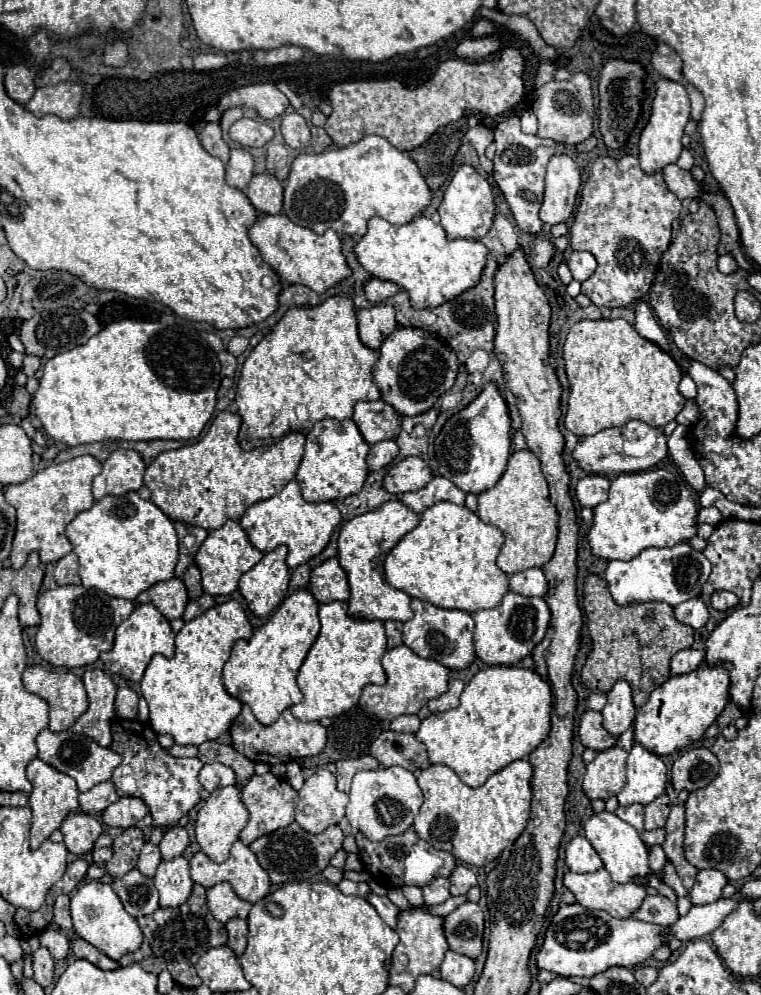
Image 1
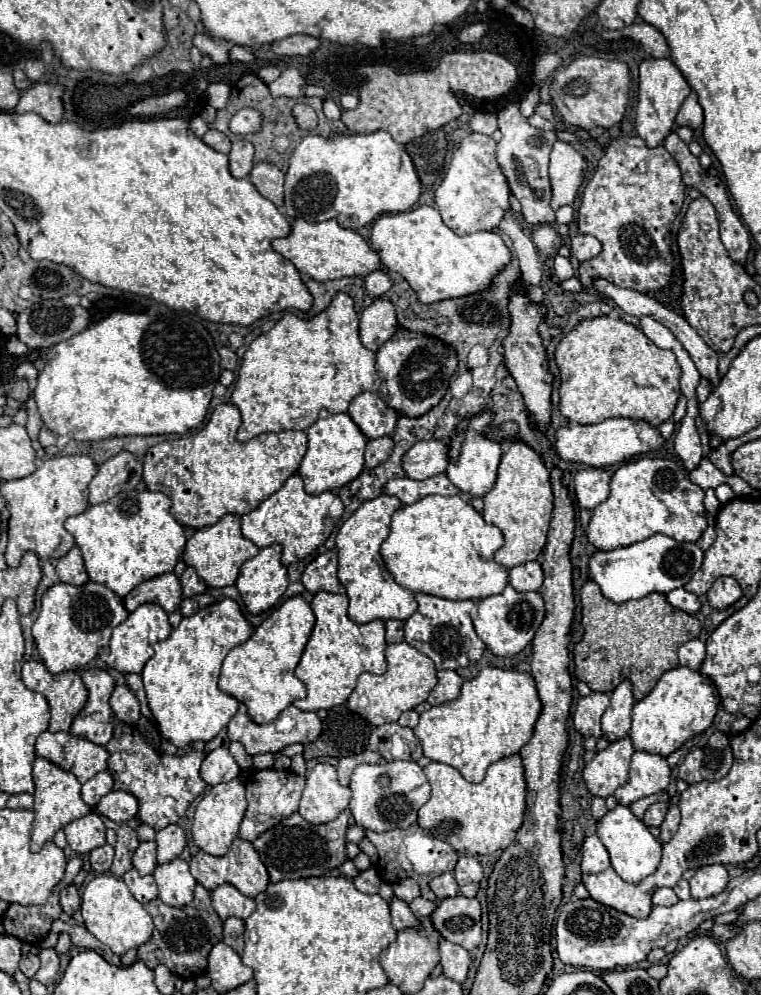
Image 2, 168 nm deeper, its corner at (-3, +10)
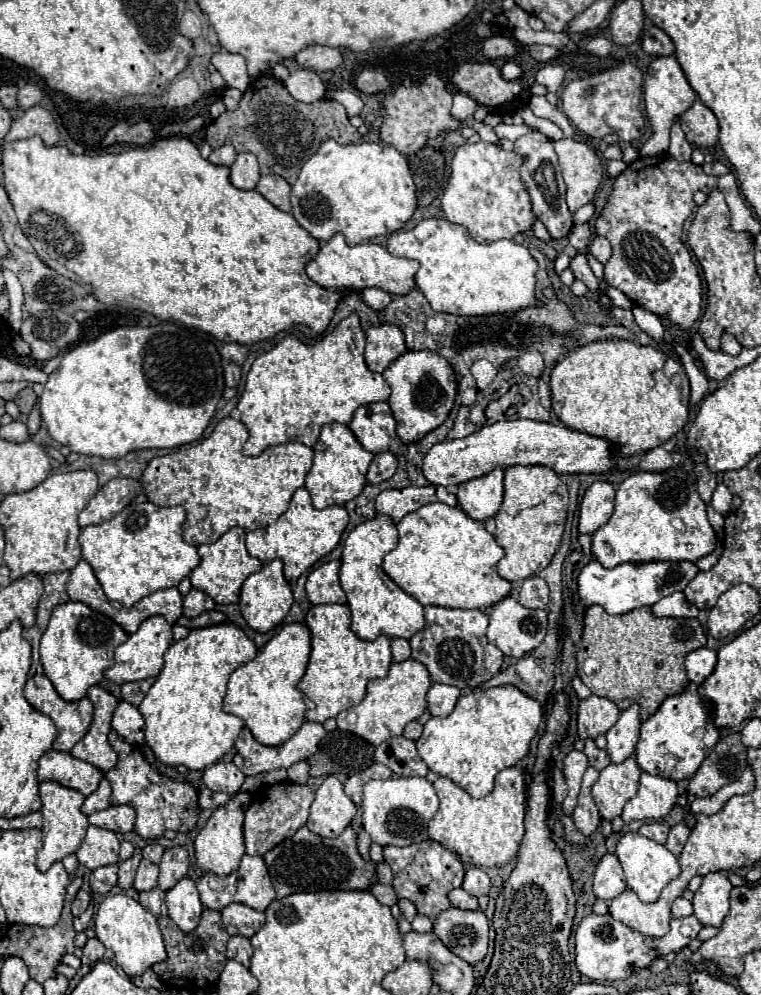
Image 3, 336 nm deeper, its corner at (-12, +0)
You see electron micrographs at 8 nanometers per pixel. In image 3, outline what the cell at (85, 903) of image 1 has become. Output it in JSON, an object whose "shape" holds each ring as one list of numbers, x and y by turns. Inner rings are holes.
{"shape":[[125,893,117,895,107,895,95,915,95,937,115,953,117,965,129,975,129,977,139,977,143,975,149,967,155,963,161,963,167,959,165,945,163,945,163,935,159,931,157,919,135,899,131,899]]}

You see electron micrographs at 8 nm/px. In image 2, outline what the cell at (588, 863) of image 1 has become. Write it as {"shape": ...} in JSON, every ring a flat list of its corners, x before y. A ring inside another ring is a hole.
{"shape":[[590,835,582,843,582,873,600,873,602,869,610,867,610,857,604,845,596,835]]}

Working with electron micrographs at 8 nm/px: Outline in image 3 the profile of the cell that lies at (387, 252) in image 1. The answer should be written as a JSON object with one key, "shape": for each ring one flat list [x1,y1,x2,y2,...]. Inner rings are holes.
{"shape":[[423,219,411,231,397,231,389,237,387,249,395,257,407,257,419,261,419,271,415,275,417,287,423,291,433,311,453,313,453,315,495,315,495,313,515,313,533,305,543,305,535,297,535,273,537,259,529,253,525,245,519,245,509,239,499,239,491,245,477,243,461,225,455,225,447,219]]}

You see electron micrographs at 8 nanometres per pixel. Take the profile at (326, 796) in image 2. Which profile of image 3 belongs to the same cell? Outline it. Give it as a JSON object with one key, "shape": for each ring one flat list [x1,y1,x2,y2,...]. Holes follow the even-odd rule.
{"shape":[[329,775,315,791,307,827,315,835,333,839,351,823,355,811,355,803,345,795,341,781]]}

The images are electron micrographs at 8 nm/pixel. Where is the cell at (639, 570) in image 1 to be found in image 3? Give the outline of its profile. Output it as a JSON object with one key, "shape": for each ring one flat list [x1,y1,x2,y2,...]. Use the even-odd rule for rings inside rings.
{"shape":[[599,561,587,563,577,575,577,595,579,605,591,607,601,605,609,615,625,615,637,607,649,607,657,603,661,597,671,595,675,591,683,591,687,583,697,575,697,567,689,561,651,561,651,563,623,563,613,569,601,567]]}

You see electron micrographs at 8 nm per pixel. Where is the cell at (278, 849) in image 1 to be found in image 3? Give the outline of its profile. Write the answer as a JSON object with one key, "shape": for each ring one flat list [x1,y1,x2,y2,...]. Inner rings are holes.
{"shape":[[301,827,293,837,285,839,267,853,267,869,277,893,277,899,299,891,367,891,375,881,375,863,365,861,355,843,357,835,347,827,339,837,325,839]]}

